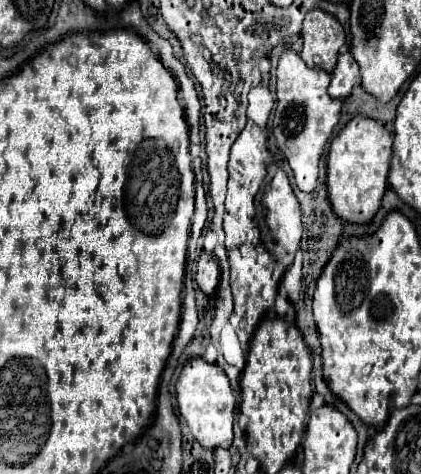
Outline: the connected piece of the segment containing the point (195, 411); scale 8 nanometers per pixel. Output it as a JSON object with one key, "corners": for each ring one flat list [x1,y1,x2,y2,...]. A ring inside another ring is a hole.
{"corners":[[191,359,183,367,177,381,177,403,185,417,195,441,203,449,229,449,233,443,233,419,235,419,235,395,231,391,229,379,217,365,209,365,203,359]]}

